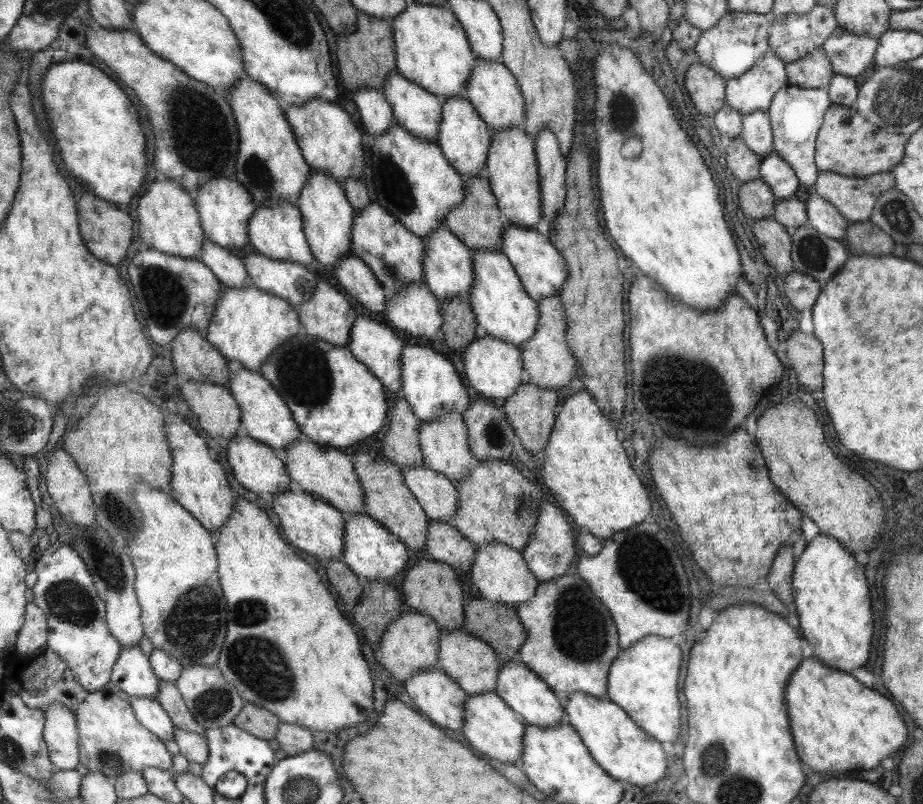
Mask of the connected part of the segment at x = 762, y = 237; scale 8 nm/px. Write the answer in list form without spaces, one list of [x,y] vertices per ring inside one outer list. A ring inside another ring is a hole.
[[[772,218],[757,219],[751,228],[765,262],[785,276],[792,268],[790,231]]]

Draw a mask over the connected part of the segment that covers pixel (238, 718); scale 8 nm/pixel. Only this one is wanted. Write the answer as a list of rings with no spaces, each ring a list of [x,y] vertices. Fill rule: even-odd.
[[[245,702],[243,708],[233,716],[233,724],[258,739],[271,740],[278,728],[278,717],[267,709]]]

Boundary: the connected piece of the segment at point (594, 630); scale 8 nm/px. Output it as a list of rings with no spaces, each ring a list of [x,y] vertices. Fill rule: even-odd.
[[[575,574],[539,582],[535,595],[515,609],[527,634],[518,651],[519,662],[546,681],[563,700],[575,691],[595,698],[607,692],[611,663],[621,651],[617,646],[618,630],[615,632],[610,611],[591,592],[590,585]]]

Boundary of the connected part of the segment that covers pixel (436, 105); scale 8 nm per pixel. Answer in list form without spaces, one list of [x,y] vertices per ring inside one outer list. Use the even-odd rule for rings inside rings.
[[[396,71],[387,75],[381,91],[391,108],[391,114],[397,125],[416,137],[425,137],[431,142],[437,142],[439,123],[442,122],[442,100],[440,98],[427,92],[426,89],[416,85],[413,81],[407,80],[406,77]]]

